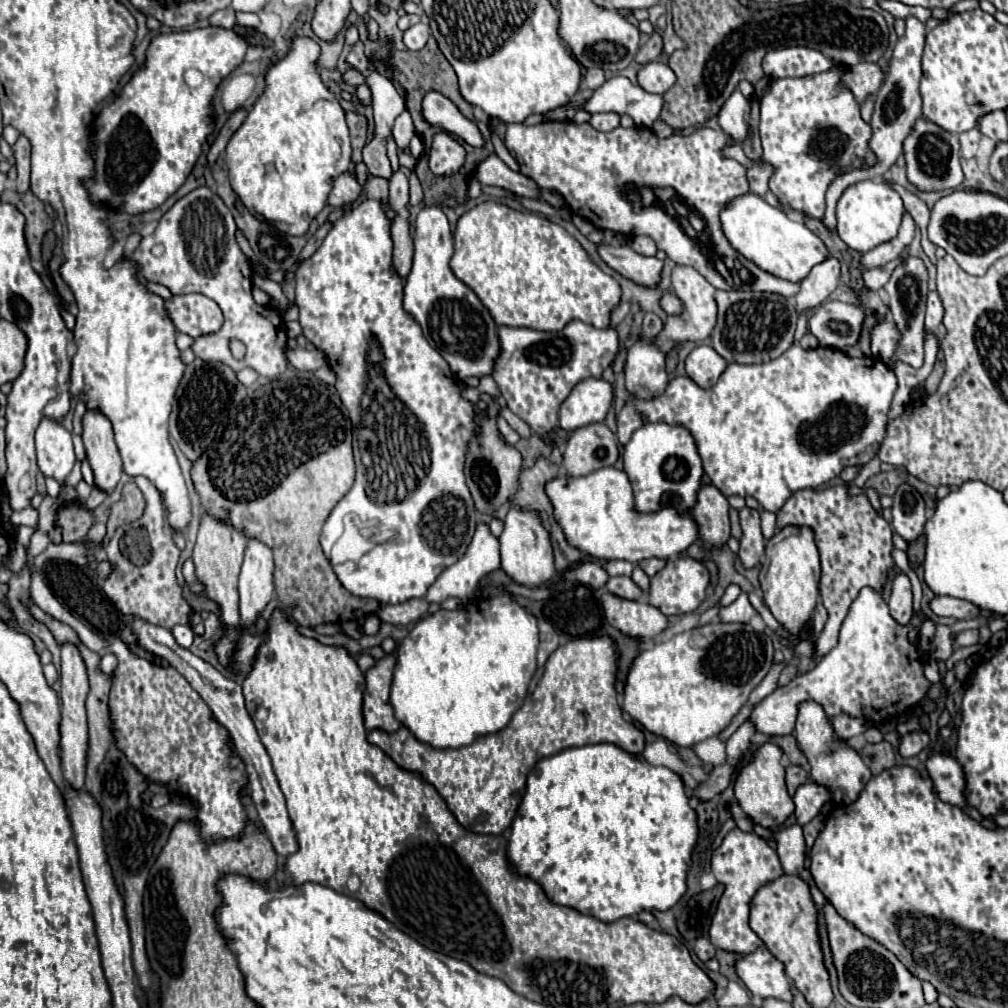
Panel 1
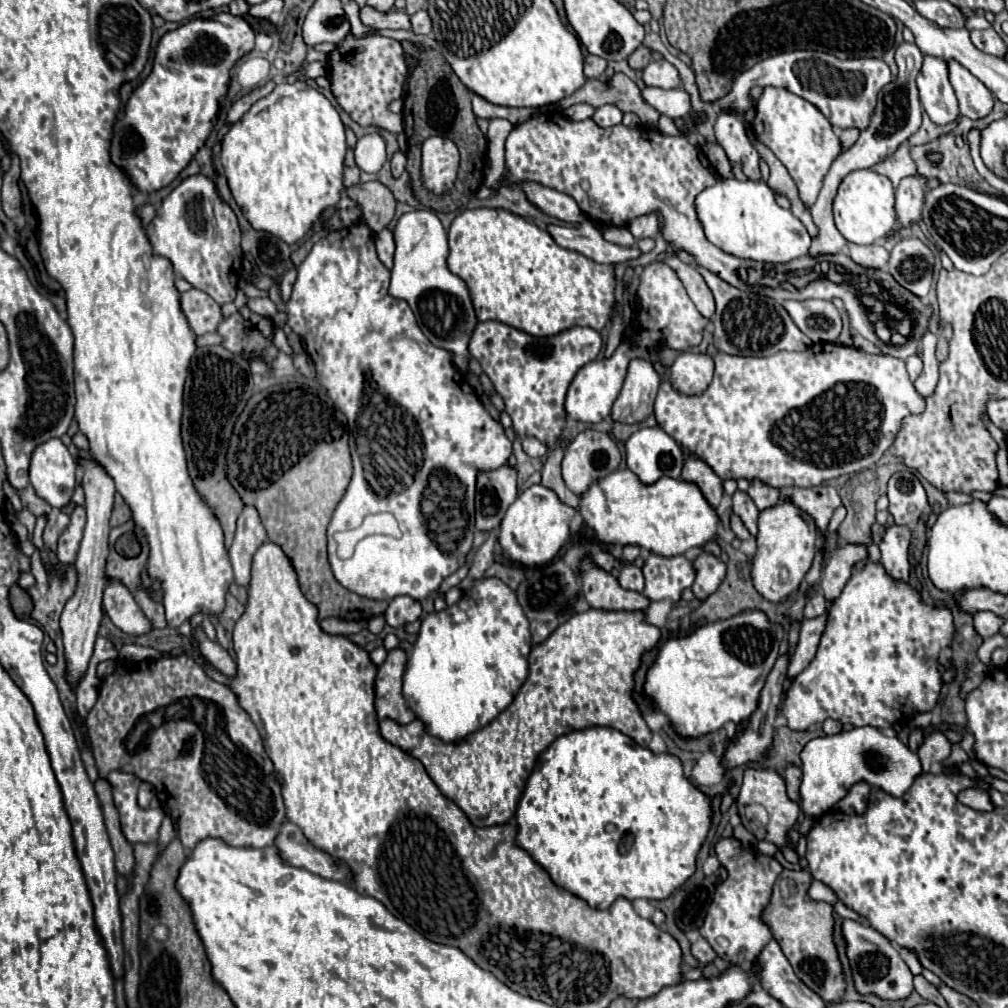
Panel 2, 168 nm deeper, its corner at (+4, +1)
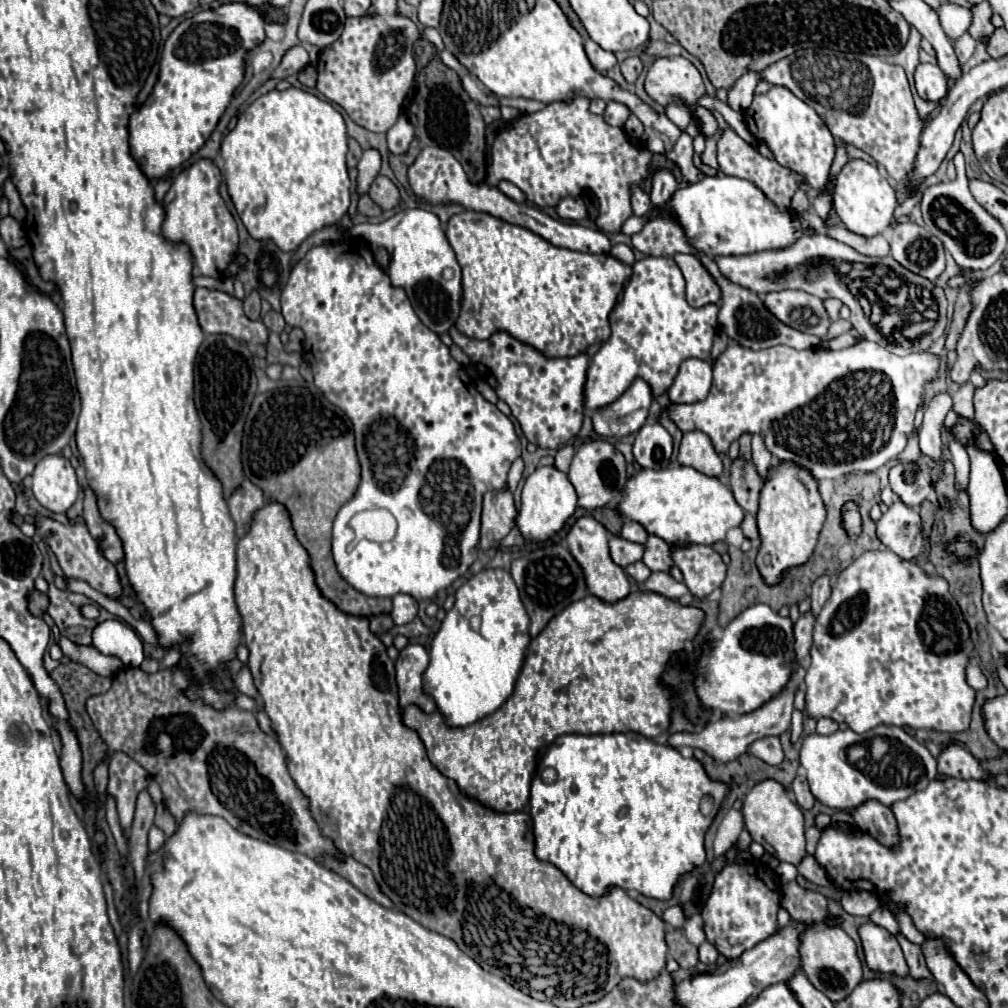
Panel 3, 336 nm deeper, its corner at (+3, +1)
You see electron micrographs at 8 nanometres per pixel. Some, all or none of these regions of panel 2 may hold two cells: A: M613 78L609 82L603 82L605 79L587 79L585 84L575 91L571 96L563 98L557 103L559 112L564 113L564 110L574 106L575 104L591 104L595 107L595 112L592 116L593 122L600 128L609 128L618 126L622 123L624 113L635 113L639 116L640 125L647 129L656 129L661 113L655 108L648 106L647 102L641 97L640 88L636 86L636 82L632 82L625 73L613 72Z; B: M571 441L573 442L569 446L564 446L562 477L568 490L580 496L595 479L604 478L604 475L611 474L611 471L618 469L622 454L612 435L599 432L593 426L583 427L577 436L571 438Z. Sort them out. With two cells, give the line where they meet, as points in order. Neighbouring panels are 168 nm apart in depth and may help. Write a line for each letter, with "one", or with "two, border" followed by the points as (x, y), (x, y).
A: two, border (596, 109), (605, 103), (612, 103), (623, 113)
B: one

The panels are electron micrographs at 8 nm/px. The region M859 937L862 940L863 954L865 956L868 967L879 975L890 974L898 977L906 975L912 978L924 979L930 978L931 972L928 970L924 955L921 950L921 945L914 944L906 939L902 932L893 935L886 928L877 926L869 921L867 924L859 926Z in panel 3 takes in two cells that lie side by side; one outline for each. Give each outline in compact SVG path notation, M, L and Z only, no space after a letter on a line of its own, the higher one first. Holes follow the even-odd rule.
M869 921L859 926L863 954L868 967L879 975L909 975L908 963L895 935Z
M898 932L898 934L895 935L895 938L901 946L906 963L908 963L909 976L917 979L930 978L931 972L926 965L921 945L910 942L902 932Z

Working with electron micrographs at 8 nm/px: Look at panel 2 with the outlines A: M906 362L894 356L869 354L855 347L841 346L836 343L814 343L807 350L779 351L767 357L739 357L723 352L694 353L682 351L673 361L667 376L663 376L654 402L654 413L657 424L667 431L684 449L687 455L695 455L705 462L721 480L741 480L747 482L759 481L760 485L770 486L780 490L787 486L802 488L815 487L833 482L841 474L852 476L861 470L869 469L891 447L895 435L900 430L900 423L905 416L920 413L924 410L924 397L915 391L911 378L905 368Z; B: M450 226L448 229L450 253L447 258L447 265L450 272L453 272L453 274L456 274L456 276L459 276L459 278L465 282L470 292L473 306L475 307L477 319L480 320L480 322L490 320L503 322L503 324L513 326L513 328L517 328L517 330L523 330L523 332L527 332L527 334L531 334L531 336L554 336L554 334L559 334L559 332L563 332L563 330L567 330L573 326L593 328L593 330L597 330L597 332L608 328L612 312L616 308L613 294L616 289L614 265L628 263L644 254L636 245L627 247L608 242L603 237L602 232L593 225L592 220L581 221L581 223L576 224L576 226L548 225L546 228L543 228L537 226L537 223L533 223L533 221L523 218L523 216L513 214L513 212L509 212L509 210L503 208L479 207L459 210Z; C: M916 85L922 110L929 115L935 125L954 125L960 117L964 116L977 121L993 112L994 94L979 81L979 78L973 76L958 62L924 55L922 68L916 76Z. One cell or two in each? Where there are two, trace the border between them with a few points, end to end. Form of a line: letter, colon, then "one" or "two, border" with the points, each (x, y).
A: two, border (713, 354), (714, 369), (712, 380), (700, 393), (682, 393), (670, 383), (667, 376)
B: two, border (546, 228), (548, 233), (562, 247), (578, 251), (599, 263), (613, 265)
C: two, border (947, 61), (950, 84), (956, 95), (958, 110), (961, 116)

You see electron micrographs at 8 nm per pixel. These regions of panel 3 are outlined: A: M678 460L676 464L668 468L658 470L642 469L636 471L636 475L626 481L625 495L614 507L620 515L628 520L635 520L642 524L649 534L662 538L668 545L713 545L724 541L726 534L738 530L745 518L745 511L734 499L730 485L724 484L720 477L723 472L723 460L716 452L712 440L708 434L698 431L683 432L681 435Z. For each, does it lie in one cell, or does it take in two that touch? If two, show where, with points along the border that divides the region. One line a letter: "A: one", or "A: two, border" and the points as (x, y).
A: two, border (676, 464), (691, 465), (703, 473), (718, 477)

